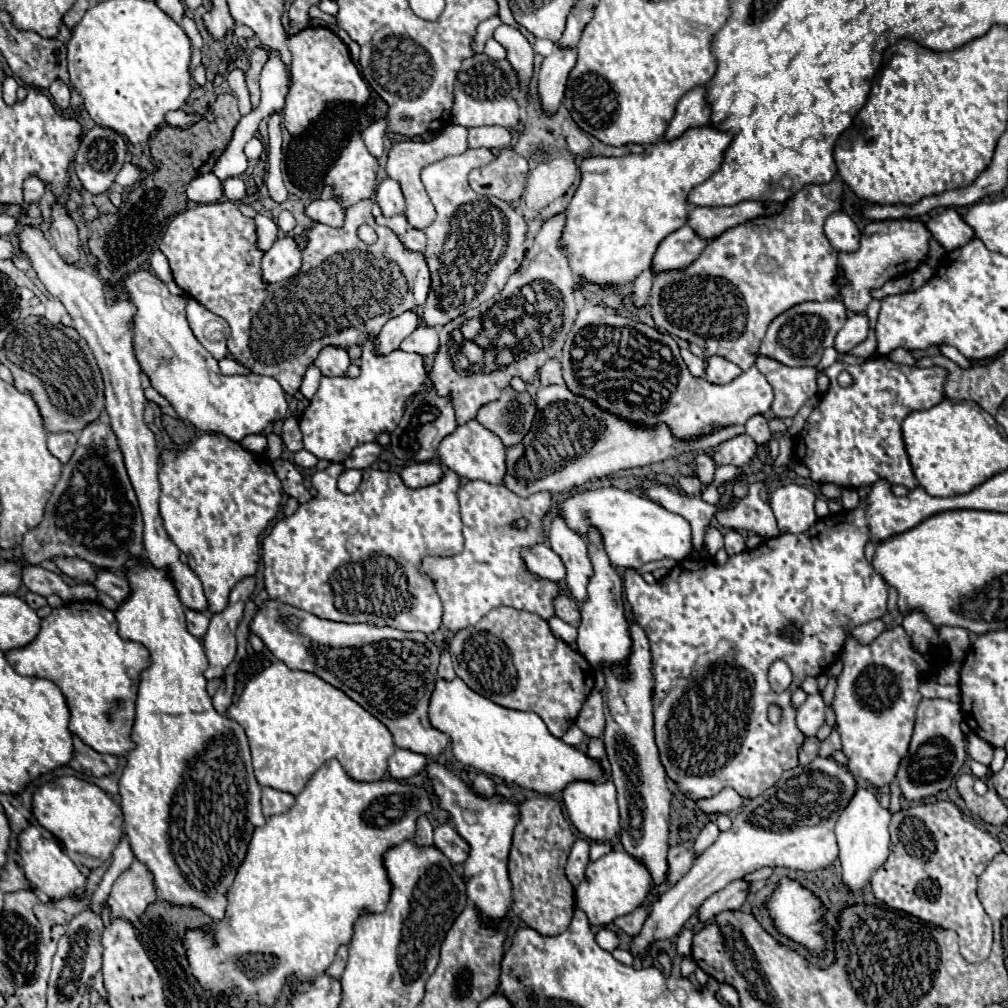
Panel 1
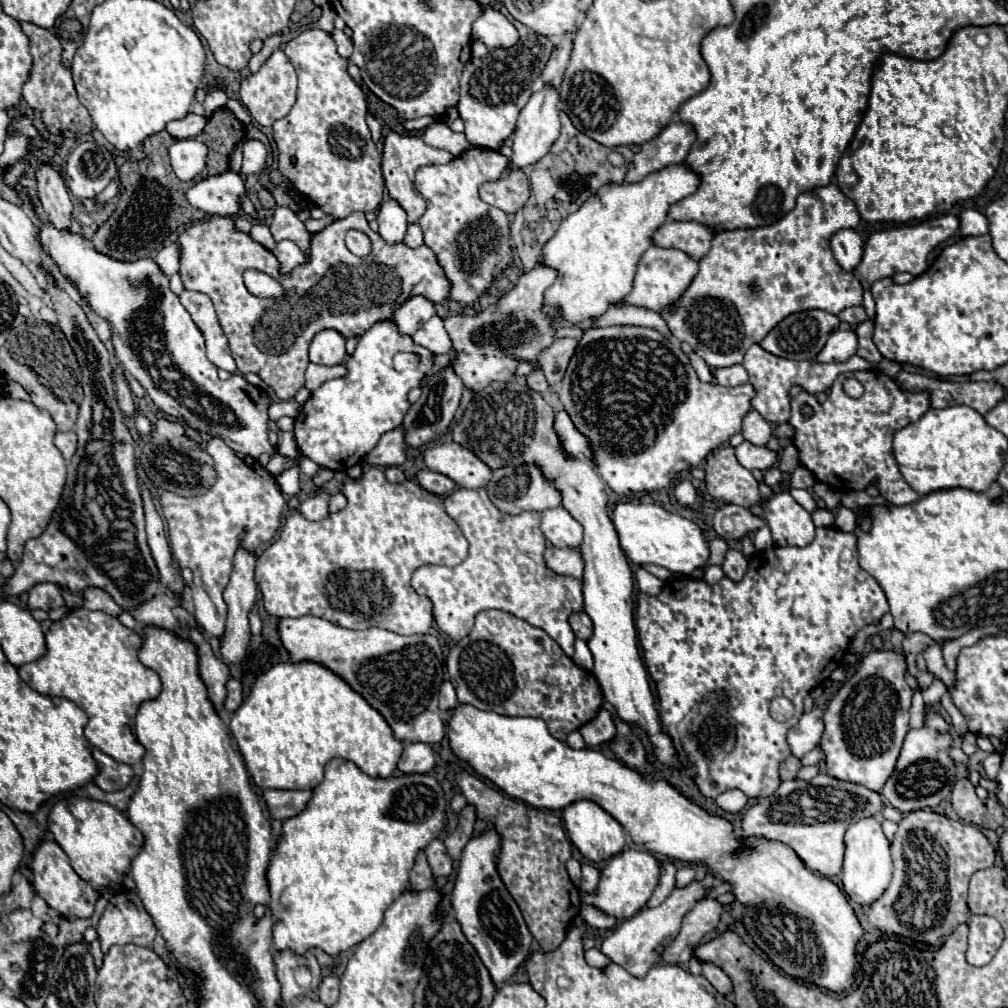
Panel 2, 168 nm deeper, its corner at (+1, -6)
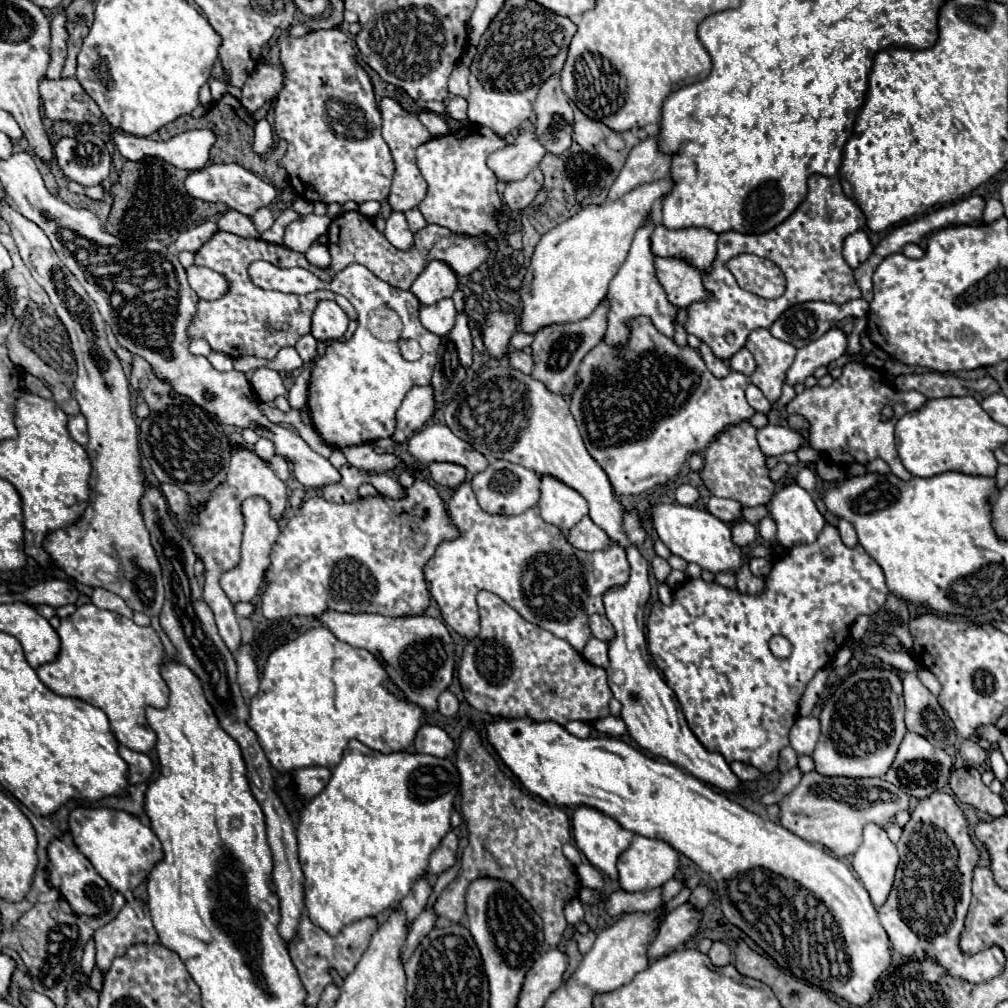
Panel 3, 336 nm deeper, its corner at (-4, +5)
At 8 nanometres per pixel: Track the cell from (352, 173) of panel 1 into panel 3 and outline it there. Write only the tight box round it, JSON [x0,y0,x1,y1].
[275,28,393,202]

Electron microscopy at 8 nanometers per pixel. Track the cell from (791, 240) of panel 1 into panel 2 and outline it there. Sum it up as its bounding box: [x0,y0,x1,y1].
[662,185,862,369]

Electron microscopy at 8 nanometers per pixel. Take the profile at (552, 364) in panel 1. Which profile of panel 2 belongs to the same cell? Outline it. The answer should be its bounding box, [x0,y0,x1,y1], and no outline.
[526,369,550,393]

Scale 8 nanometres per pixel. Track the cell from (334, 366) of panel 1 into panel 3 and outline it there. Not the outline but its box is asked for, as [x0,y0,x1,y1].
[311,300,349,342]

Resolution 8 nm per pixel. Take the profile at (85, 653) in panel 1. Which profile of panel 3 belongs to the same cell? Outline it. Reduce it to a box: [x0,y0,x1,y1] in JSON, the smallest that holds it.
[37,602,169,754]

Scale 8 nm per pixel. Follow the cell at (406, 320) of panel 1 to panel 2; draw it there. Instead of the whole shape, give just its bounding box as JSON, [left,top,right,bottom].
[394,295,436,335]

